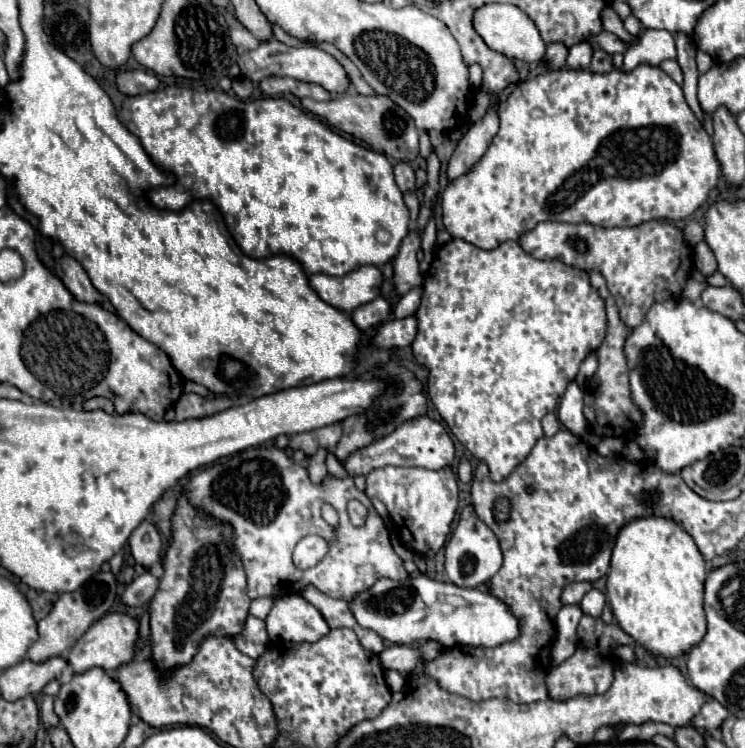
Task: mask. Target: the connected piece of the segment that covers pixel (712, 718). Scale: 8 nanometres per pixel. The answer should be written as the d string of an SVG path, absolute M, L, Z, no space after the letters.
M708 700L702 706L700 714L694 718L694 726L704 730L714 730L714 728L720 728L726 716L728 716L728 710L722 704L718 704L716 700Z

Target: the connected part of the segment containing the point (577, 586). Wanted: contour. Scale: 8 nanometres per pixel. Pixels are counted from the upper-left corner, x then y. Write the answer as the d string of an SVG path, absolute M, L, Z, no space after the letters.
M572 582L564 588L564 594L562 594L562 602L564 604L578 604L580 598L592 588L590 582Z

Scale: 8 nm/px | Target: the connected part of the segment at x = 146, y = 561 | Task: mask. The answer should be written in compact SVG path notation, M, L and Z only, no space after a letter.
M142 522L130 536L130 552L134 560L150 568L156 560L160 560L160 550L162 550L162 536L158 534L156 526L152 522Z

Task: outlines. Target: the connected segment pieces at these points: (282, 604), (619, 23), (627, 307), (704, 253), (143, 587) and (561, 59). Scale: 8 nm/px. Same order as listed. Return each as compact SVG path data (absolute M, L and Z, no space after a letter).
M286 594L274 600L266 618L270 640L282 638L286 642L318 642L330 632L322 614L300 594Z
M611 6L606 7L602 11L601 18L604 30L616 34L625 42L633 42L634 38L636 38L626 31L622 19L619 18Z
M550 220L524 232L518 244L538 260L562 260L586 272L600 272L616 300L620 320L630 328L644 320L654 302L678 298L692 272L692 254L682 230L662 220L650 220L636 228L602 228L588 222L566 224Z
M704 240L694 246L694 264L696 264L696 268L698 268L704 276L710 276L712 272L716 272L714 252L710 250L710 246L708 246Z
M144 572L132 584L126 586L126 590L122 594L122 602L132 608L146 606L150 602L150 598L154 596L156 588L158 588L158 578L154 578L150 572Z
M548 44L546 50L546 62L550 68L562 68L568 56L568 48L566 44Z

